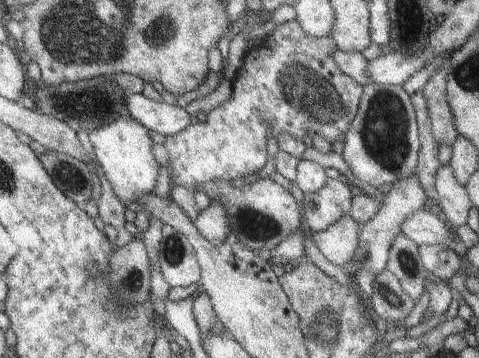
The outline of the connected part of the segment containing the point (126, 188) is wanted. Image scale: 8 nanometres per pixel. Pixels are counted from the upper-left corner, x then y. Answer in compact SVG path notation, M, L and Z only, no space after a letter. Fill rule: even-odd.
M118 116L114 121L96 126L88 132L97 162L103 176L112 184L114 193L129 208L130 202L138 202L138 198L151 193L157 186L157 169L152 146L154 145L149 129L133 117Z

